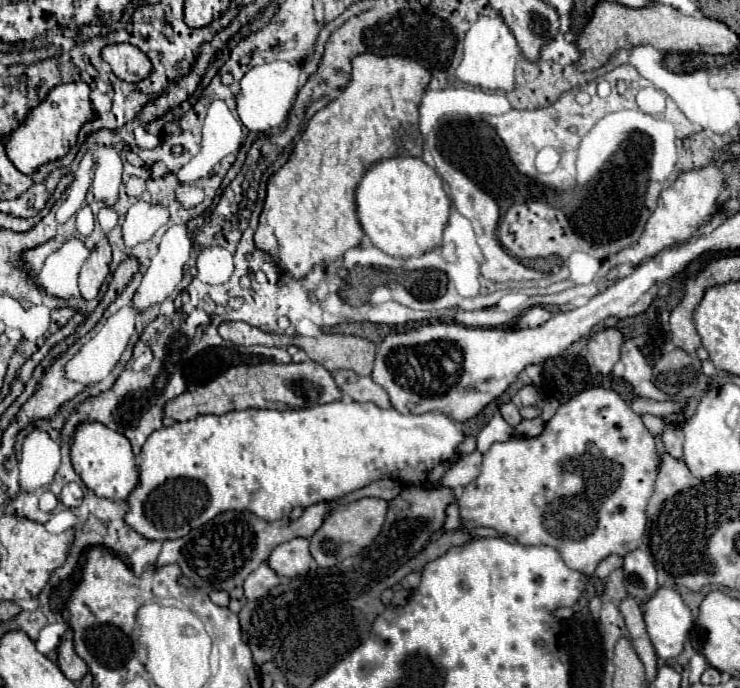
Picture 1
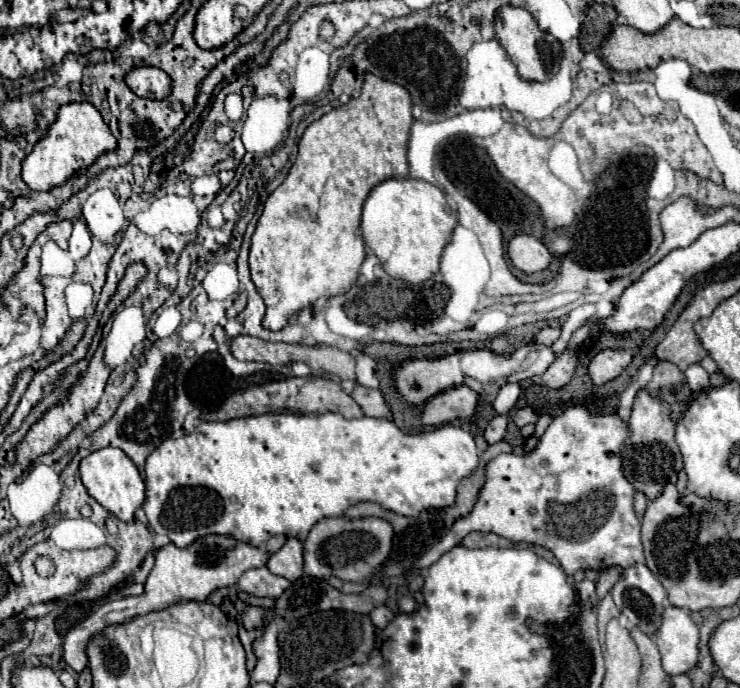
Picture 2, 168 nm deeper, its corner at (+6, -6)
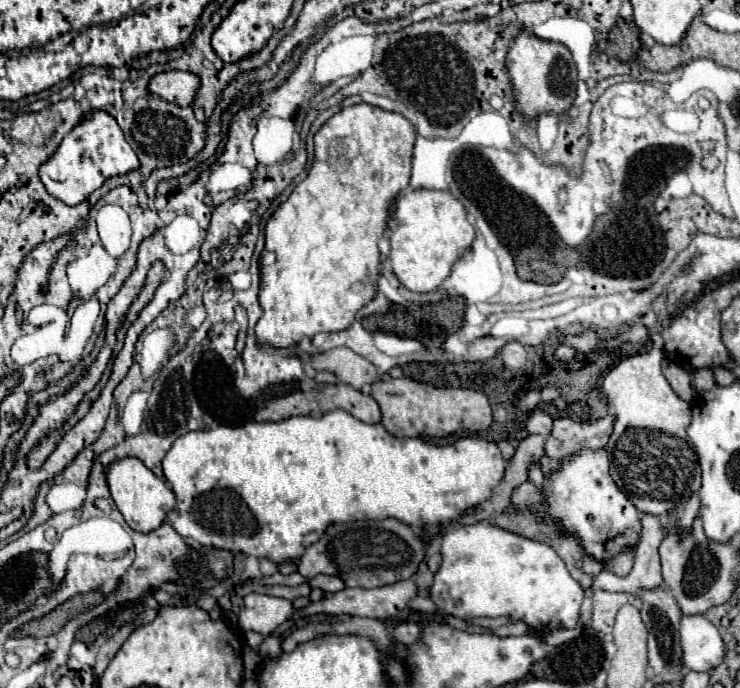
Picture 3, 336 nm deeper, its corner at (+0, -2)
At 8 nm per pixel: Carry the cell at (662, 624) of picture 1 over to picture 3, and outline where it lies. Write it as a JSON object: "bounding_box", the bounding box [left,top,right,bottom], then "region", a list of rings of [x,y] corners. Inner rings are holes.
{"bounding_box":[680,616,724,672],"region":[[[682,616],[680,620],[682,664],[688,670],[706,672],[724,658],[724,644],[714,624],[704,616]]]}

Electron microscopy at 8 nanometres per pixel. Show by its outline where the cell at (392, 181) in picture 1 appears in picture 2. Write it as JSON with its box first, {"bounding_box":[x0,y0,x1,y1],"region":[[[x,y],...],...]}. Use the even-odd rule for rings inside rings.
{"bounding_box":[362,178,456,286],"region":[[[390,178],[374,186],[364,202],[362,236],[392,278],[418,286],[438,272],[440,256],[452,238],[456,222],[456,212],[438,186],[412,178]]]}

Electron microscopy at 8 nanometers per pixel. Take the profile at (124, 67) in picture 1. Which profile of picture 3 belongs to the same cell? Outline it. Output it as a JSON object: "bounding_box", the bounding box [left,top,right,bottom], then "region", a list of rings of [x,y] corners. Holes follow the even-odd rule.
{"bounding_box":[148,70,198,106],"region":[[[182,70],[158,72],[150,78],[148,88],[152,94],[160,96],[166,102],[186,106],[194,98],[194,92],[198,88],[198,76]]]}

